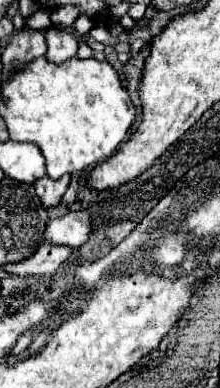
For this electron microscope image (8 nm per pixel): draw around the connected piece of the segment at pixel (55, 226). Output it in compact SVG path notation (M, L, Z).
M69 212L61 218L53 218L47 222L45 240L57 246L79 248L91 232L91 220L85 212Z

